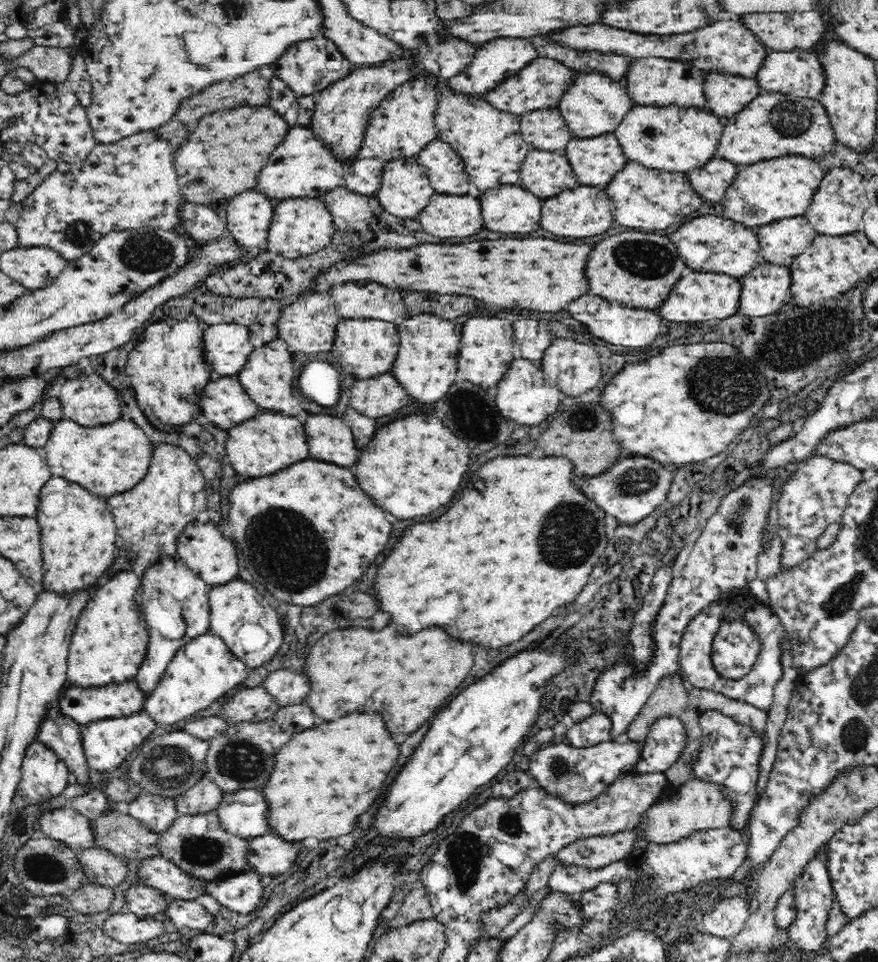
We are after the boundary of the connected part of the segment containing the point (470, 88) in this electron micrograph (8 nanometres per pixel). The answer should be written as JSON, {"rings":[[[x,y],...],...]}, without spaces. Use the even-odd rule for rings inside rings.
{"rings":[[[496,37],[487,40],[477,46],[474,60],[466,70],[457,77],[447,79],[446,83],[458,92],[466,94],[474,94],[479,96],[483,91],[490,90],[496,86],[498,82],[502,82],[512,74],[516,74],[519,70],[528,66],[533,60],[538,58],[537,50],[534,48],[531,38],[512,38],[512,37]]]}

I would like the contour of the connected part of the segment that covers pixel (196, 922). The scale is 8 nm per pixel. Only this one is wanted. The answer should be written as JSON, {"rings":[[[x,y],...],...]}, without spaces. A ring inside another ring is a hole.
{"rings":[[[168,900],[164,912],[178,929],[187,927],[205,932],[205,929],[213,923],[213,915],[195,900]]]}

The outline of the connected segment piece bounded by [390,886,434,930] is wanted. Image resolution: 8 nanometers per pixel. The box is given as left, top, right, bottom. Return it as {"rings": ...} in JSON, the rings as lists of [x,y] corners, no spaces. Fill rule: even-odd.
{"rings":[[[414,888],[404,896],[404,902],[398,910],[398,915],[390,922],[390,928],[397,929],[417,920],[432,919],[434,912],[431,908],[426,889]]]}

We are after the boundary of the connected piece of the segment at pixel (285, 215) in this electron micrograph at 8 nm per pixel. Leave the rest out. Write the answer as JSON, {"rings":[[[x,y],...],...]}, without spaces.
{"rings":[[[293,198],[275,202],[266,241],[267,250],[284,258],[300,258],[318,252],[332,240],[332,217],[324,203],[313,198]]]}

